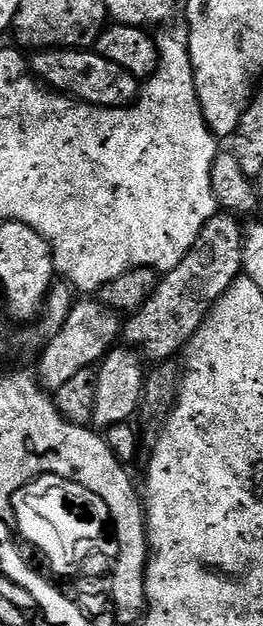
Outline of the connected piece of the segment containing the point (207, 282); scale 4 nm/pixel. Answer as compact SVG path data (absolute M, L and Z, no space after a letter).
M220 212L208 223L189 255L181 259L170 273L160 276L157 291L153 291L149 303L126 318L121 337L128 346L138 347L144 354L147 352L149 356L156 357L159 363L170 362L174 353L181 352L183 348L184 352L190 346L211 308L230 291L231 284L245 269L245 229L239 226L237 218L227 213L230 212Z

